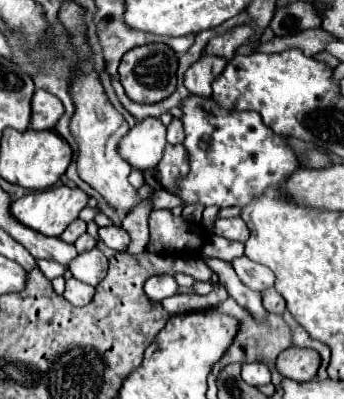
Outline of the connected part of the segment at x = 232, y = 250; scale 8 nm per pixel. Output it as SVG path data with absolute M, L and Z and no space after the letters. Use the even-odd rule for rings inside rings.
M213 235L203 251L201 251L205 257L223 257L225 261L232 261L235 257L240 257L244 254L244 245L240 242L230 241L228 239L223 239L219 235Z

